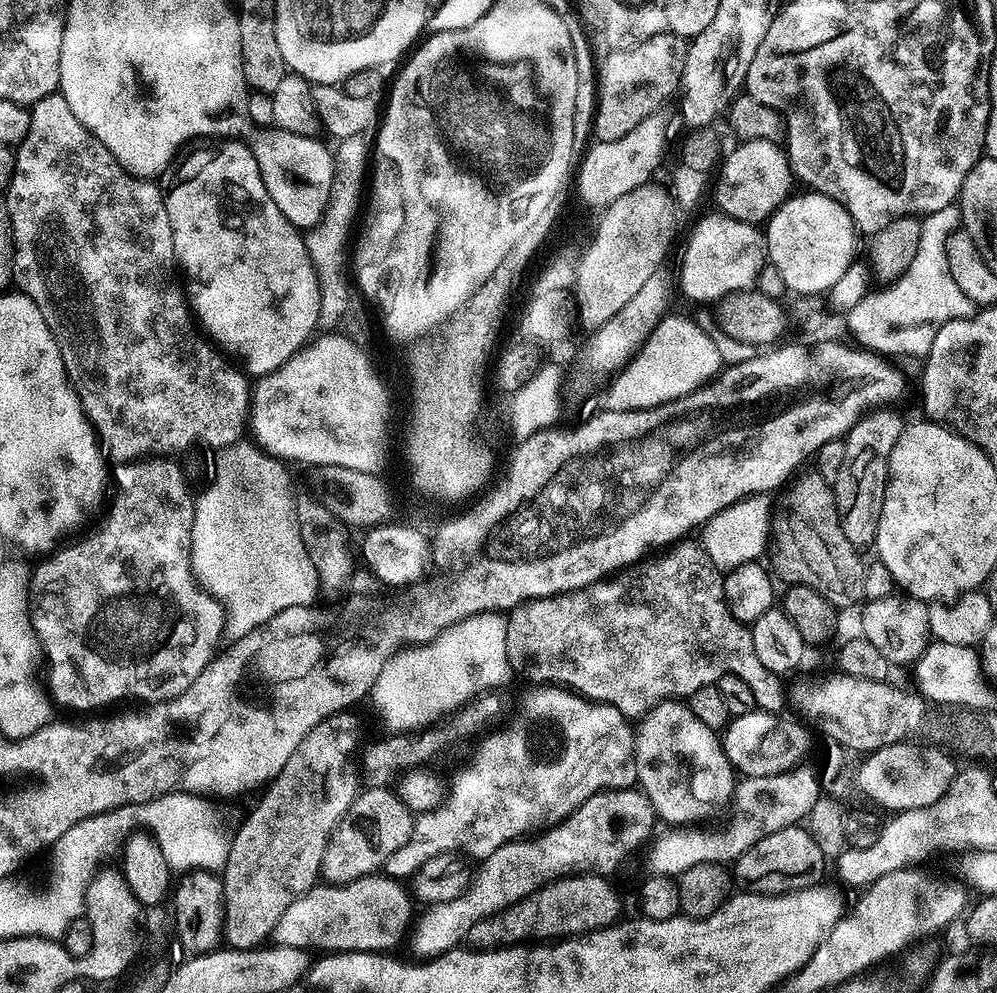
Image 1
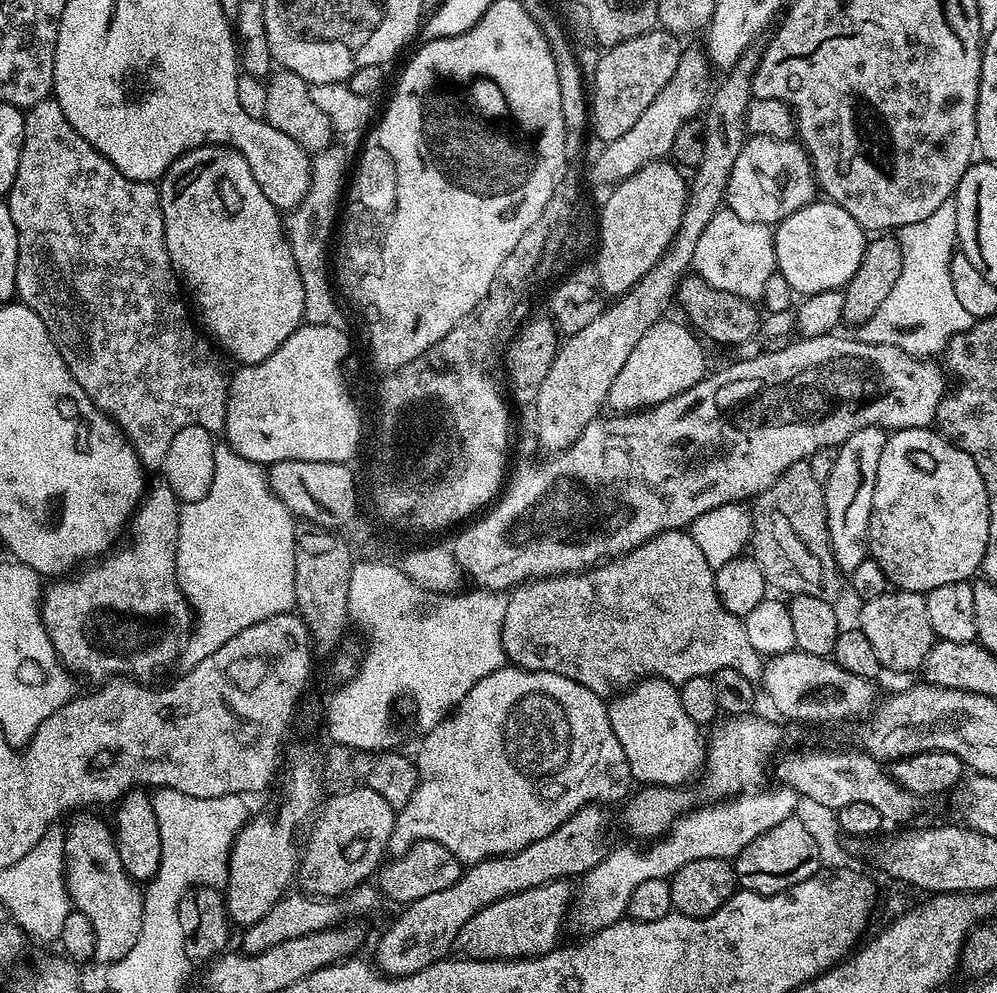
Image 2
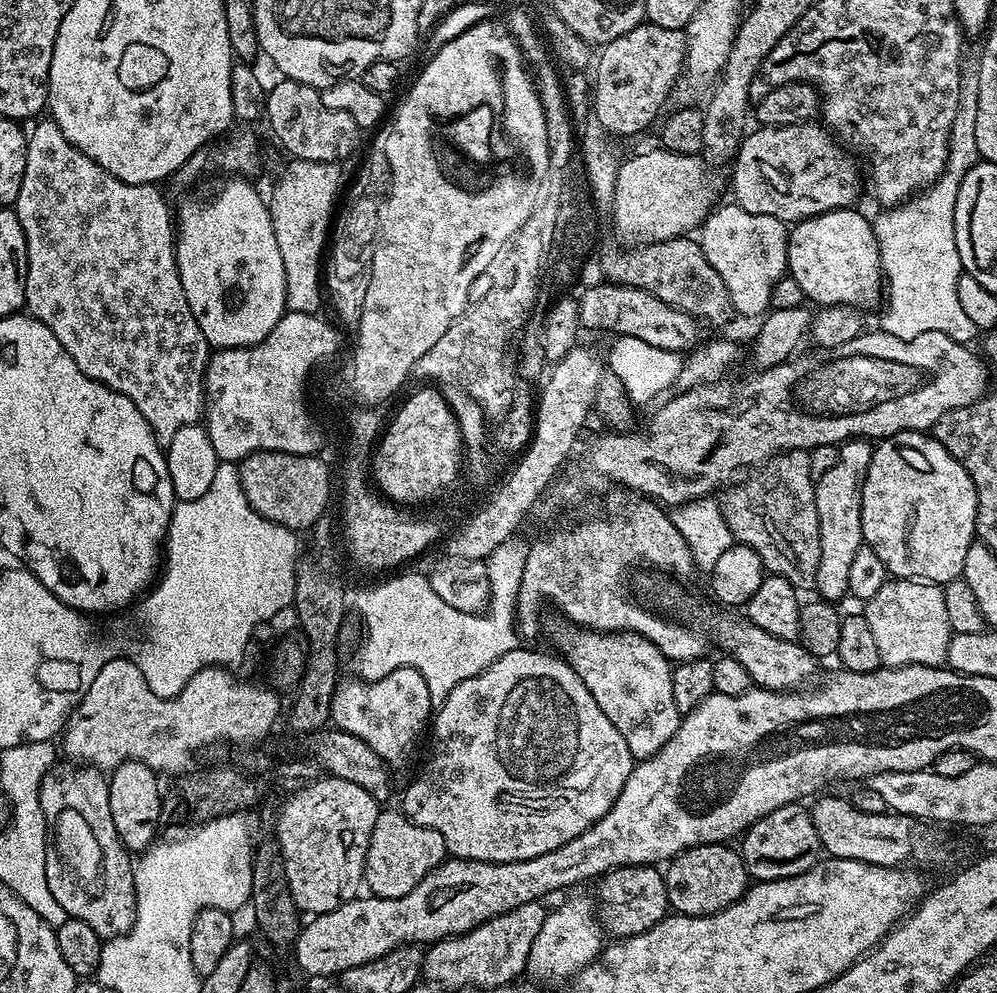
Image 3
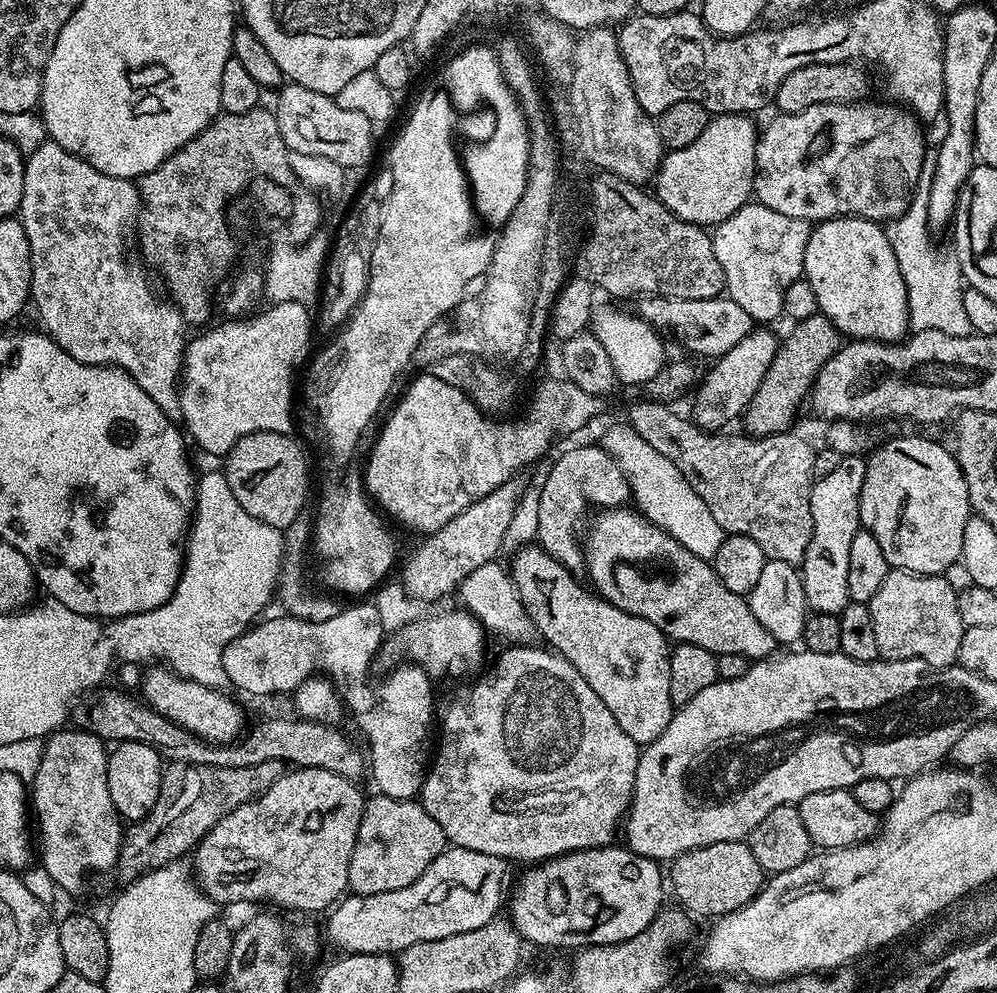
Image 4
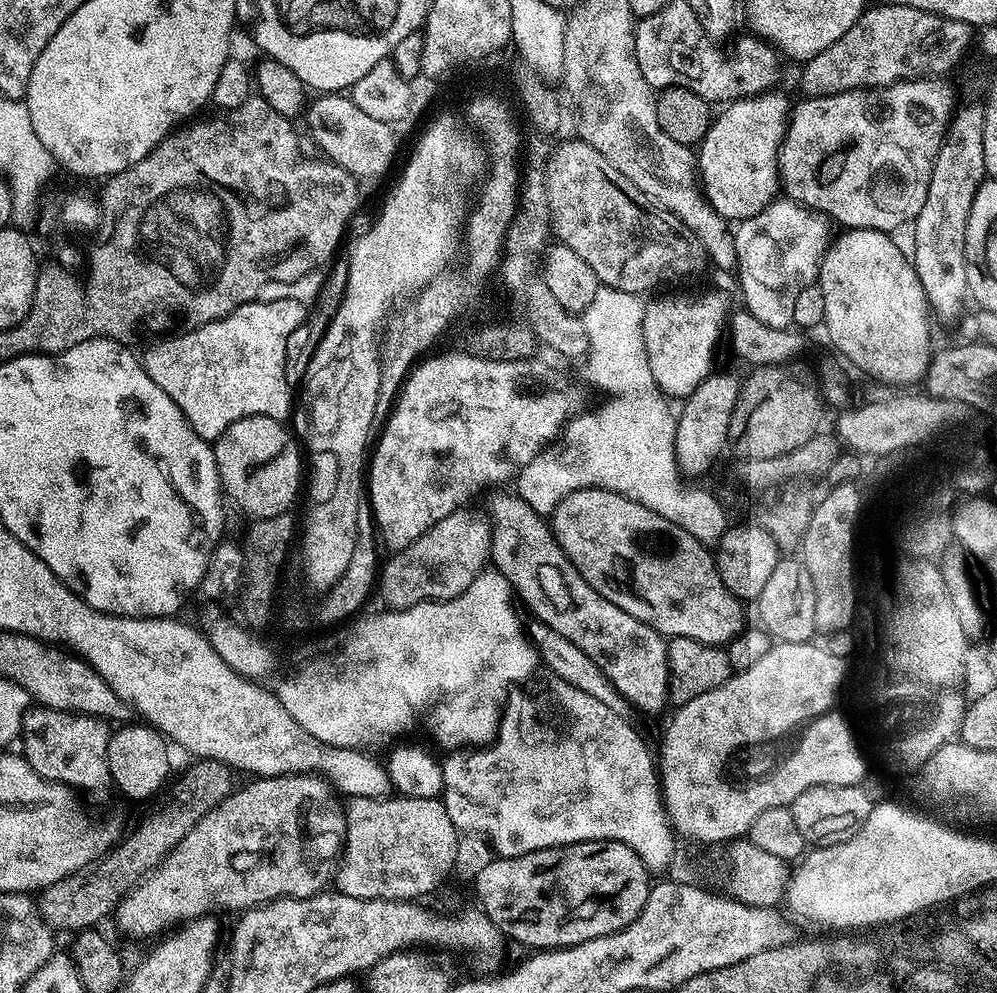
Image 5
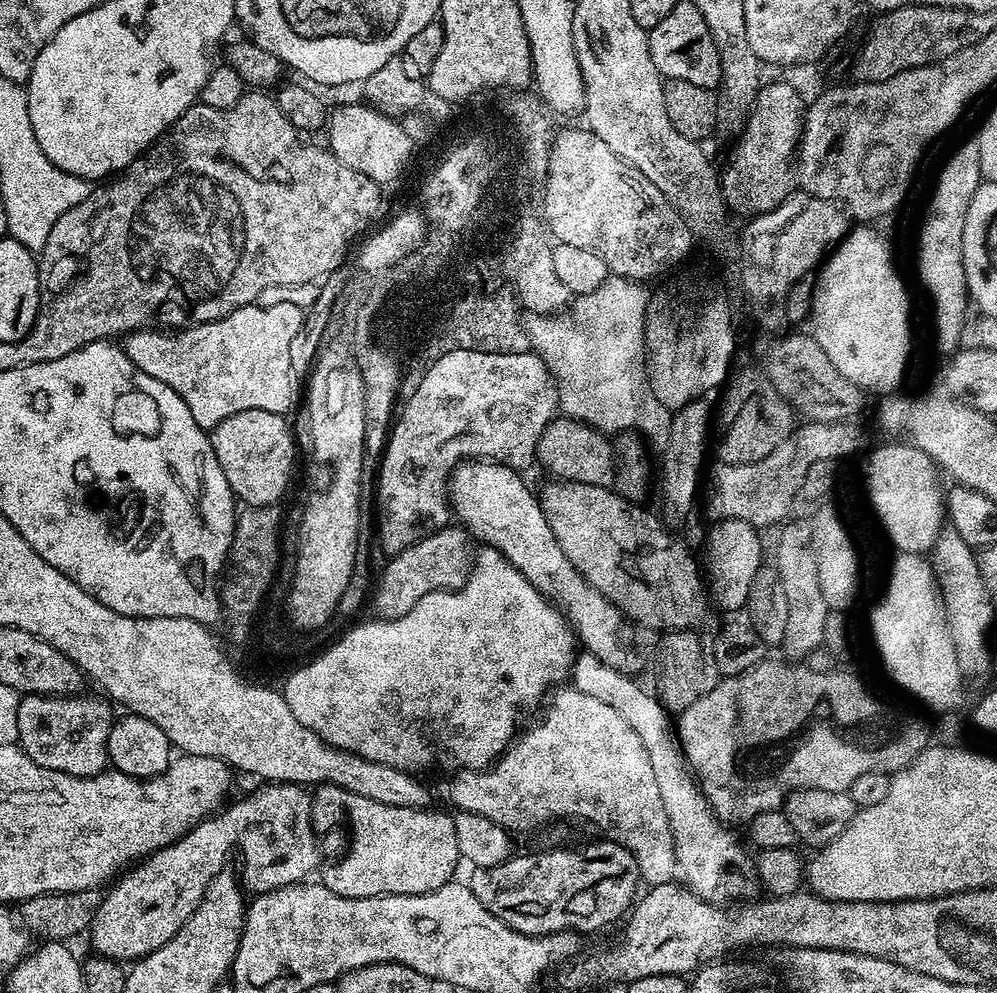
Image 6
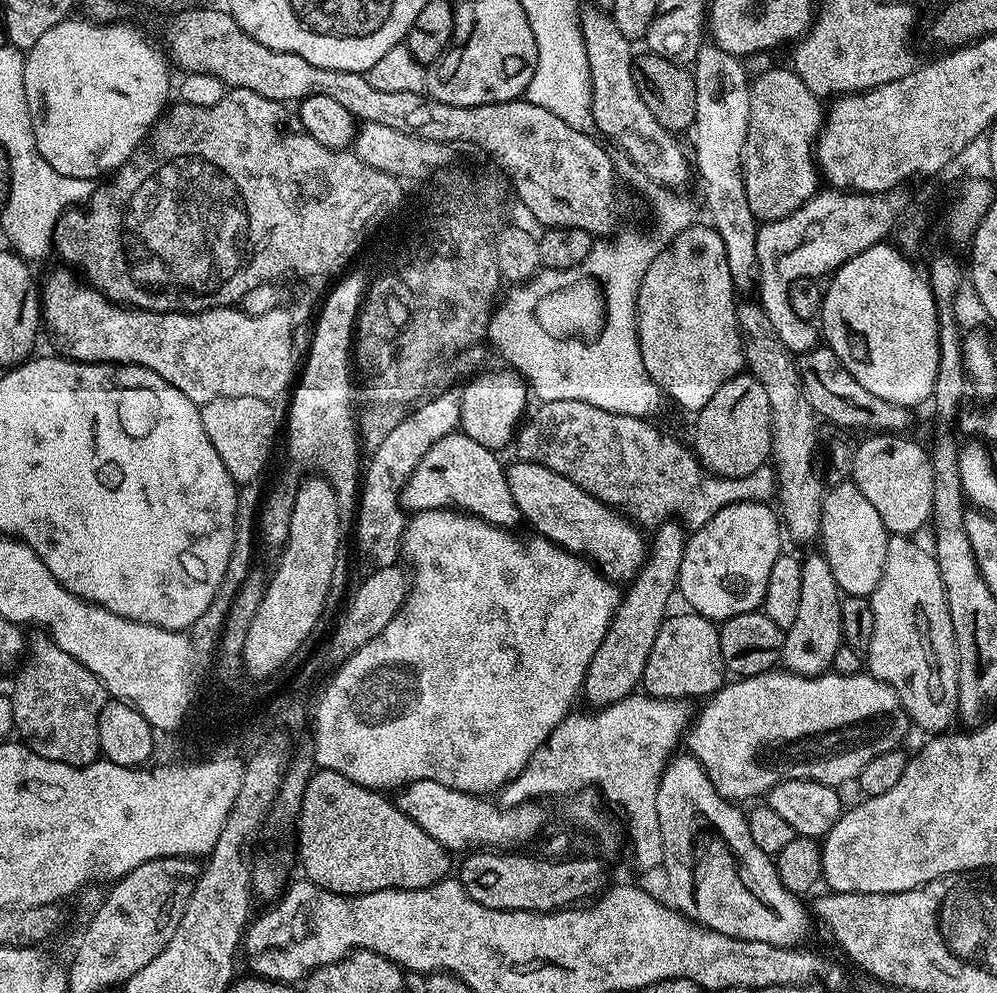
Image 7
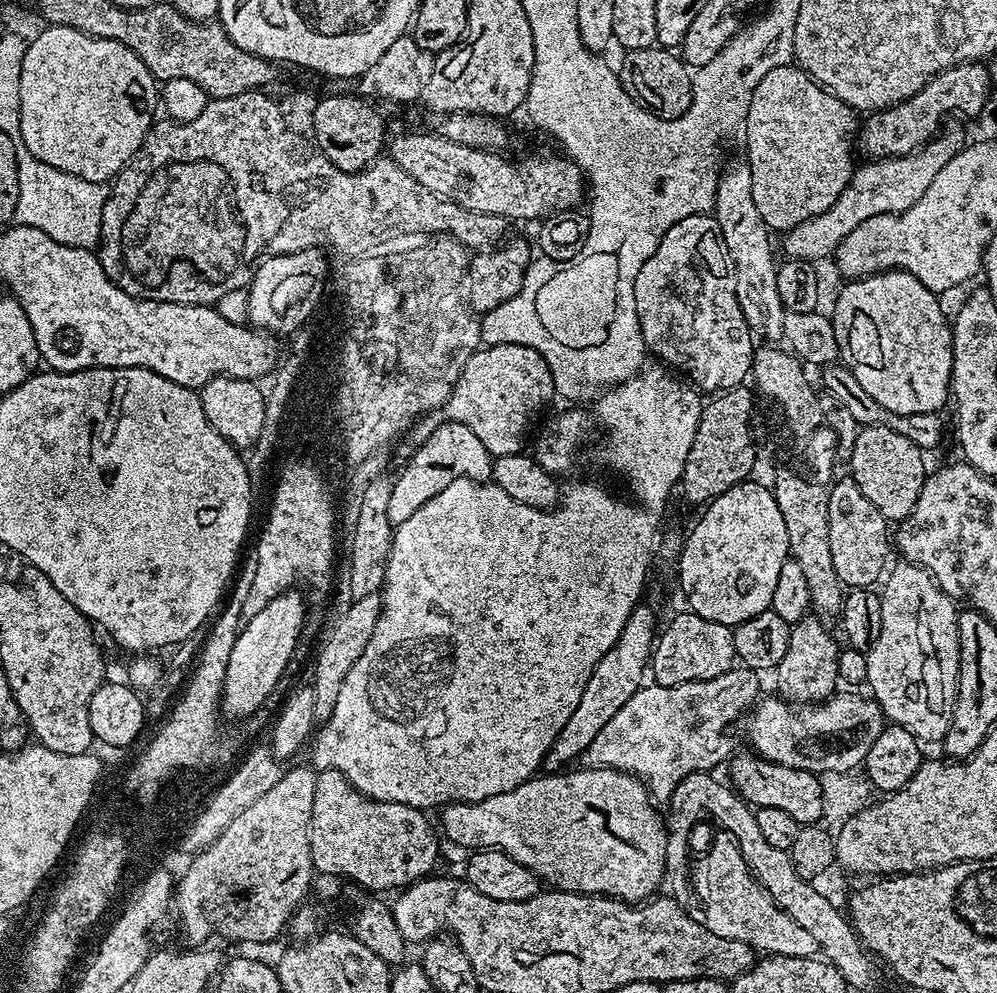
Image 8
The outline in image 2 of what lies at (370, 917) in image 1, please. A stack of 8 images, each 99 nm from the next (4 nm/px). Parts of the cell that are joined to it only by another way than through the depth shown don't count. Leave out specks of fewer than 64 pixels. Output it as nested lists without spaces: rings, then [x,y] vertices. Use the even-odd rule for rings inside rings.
[[[365,882],[359,888],[339,898],[317,898],[307,894],[292,896],[286,894],[272,907],[266,918],[260,918],[258,922],[243,931],[241,951],[245,955],[253,956],[270,950],[270,946],[278,946],[282,942],[290,942],[290,938],[302,938],[306,934],[321,932],[327,928],[335,928],[343,925],[351,916],[364,916],[376,908],[376,903],[382,900],[381,893],[371,883]]]

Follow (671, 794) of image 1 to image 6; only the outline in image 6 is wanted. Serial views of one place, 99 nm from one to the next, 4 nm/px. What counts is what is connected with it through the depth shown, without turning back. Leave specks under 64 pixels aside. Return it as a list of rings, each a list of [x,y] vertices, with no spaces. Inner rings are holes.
[[[466,460],[457,464],[449,475],[446,487],[451,515],[455,519],[457,516],[461,520],[457,521],[475,539],[477,536],[481,540],[479,542],[481,545],[498,550],[508,560],[513,570],[522,578],[526,578],[526,582],[534,590],[543,594],[544,599],[564,617],[568,627],[572,630],[573,637],[583,651],[594,654],[594,658],[598,658],[603,664],[618,672],[636,674],[634,672],[640,668],[640,652],[636,649],[636,636],[632,633],[633,625],[628,617],[619,608],[613,606],[601,592],[591,588],[580,577],[579,570],[568,561],[566,554],[562,554],[553,531],[550,530],[544,514],[540,510],[537,499],[533,493],[532,496],[528,493],[528,488],[524,485],[524,480],[520,475],[521,473],[517,469],[509,468],[507,464],[497,464],[486,460]]]

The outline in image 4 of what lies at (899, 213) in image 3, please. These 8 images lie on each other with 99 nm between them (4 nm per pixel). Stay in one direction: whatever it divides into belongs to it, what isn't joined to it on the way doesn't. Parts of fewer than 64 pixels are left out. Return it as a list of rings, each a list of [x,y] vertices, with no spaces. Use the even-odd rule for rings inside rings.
[[[935,161],[924,162],[907,210],[889,221],[884,229],[891,249],[894,250],[894,256],[898,259],[903,281],[906,282],[909,327],[918,332],[926,329],[941,330],[944,334],[964,337],[971,335],[973,331],[966,313],[964,300],[966,286],[960,265],[953,255],[940,252],[932,241],[933,233],[928,225],[929,194],[935,166]]]

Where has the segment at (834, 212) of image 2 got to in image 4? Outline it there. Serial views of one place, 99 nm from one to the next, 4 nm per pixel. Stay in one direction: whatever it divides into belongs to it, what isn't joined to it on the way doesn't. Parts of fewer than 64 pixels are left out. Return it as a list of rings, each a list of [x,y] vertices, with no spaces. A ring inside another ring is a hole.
[[[837,216],[834,220],[819,221],[813,227],[810,238],[806,242],[806,254],[804,255],[803,279],[810,282],[814,295],[817,298],[817,306],[822,315],[834,325],[845,337],[857,340],[879,340],[881,342],[900,342],[905,339],[909,331],[908,304],[906,282],[903,281],[902,272],[899,270],[898,259],[894,256],[890,242],[887,240],[885,229],[877,221],[863,220],[861,216]]]

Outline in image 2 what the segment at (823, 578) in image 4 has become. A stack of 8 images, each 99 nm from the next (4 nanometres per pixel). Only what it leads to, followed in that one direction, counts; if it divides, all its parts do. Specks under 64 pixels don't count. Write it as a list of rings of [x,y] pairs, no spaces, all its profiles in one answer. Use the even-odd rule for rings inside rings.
[[[866,426],[862,430],[854,430],[854,434],[836,448],[834,467],[824,483],[824,501],[830,546],[841,573],[851,574],[860,563],[869,559],[868,531],[870,510],[874,506],[874,478],[888,438],[889,433],[885,429]]]

